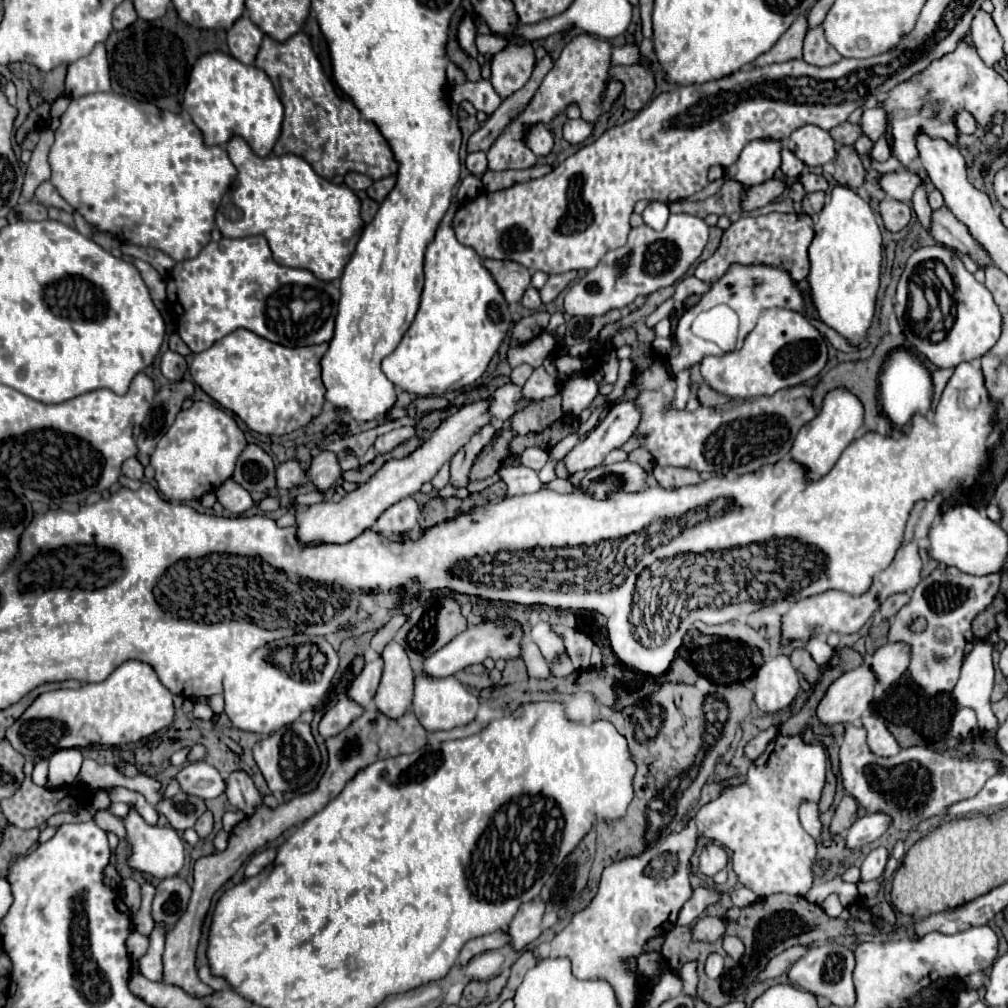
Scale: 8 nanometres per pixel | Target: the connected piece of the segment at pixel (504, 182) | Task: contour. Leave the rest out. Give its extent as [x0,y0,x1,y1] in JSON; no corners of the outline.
[482,165,552,191]

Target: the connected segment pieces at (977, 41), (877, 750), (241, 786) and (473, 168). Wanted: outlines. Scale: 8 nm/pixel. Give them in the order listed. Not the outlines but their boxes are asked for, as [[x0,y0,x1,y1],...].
[[972,11,1004,67],[862,715,900,757],[226,771,262,815],[466,151,488,175]]

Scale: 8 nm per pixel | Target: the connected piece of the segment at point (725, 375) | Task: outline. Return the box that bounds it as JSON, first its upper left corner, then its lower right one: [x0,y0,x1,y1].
[700,307,828,399]

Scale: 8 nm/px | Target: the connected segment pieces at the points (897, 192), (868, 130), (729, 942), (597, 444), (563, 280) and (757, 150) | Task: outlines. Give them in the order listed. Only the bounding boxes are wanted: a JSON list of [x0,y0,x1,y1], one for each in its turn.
[[878,171,920,201],[862,107,888,141],[724,937,744,959],[564,401,640,473],[540,271,576,303],[732,139,780,187]]

